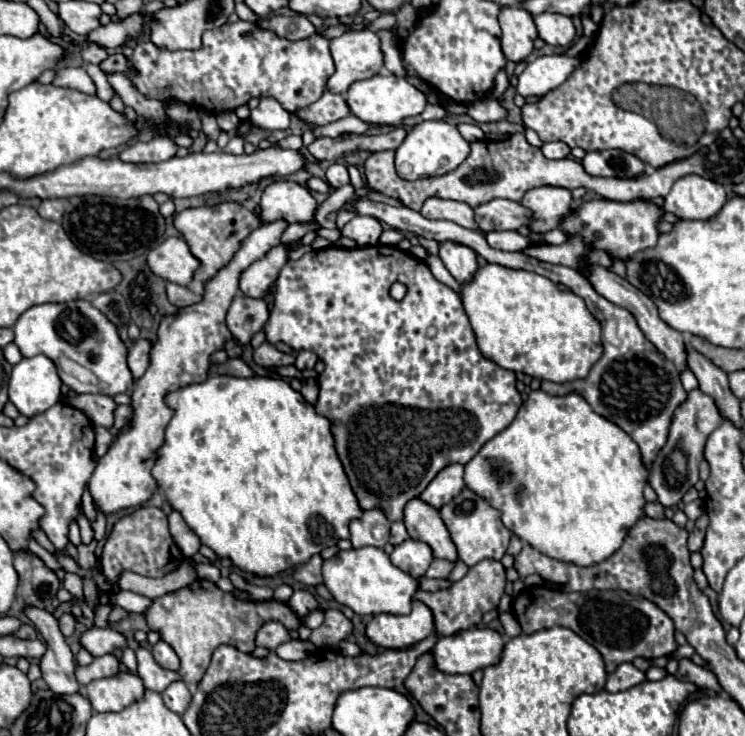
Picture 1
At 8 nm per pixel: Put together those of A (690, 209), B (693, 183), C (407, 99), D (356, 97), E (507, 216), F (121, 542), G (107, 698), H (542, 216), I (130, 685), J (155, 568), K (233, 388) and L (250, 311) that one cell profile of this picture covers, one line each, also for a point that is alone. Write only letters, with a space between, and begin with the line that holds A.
A B
C D
E
F J
G I
H
K
L

